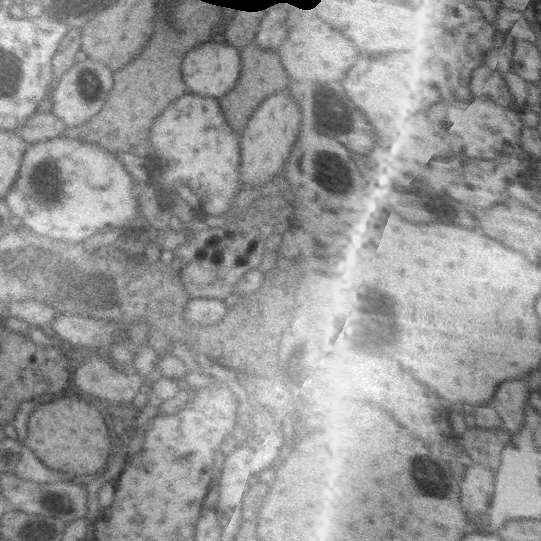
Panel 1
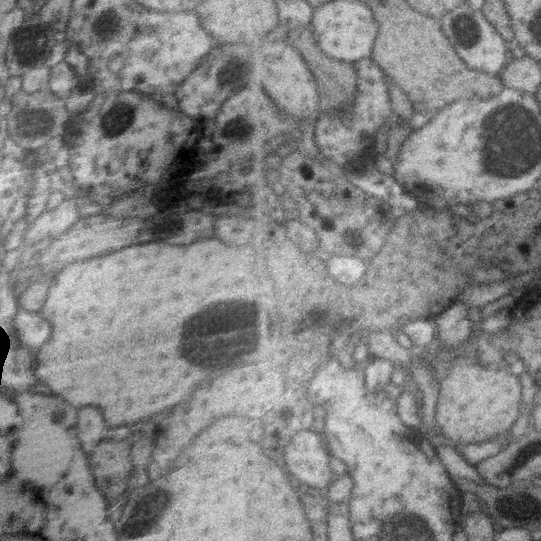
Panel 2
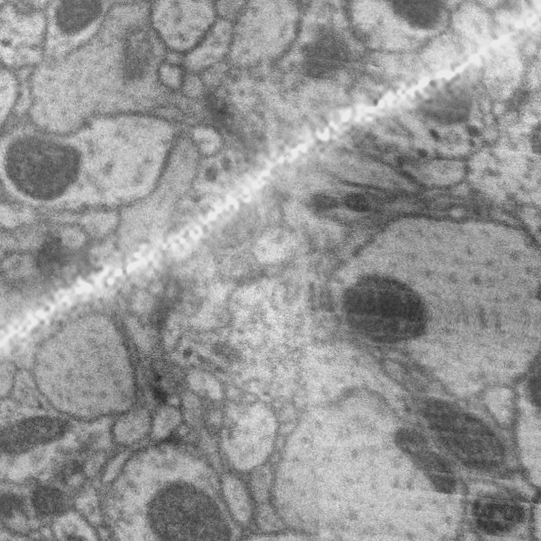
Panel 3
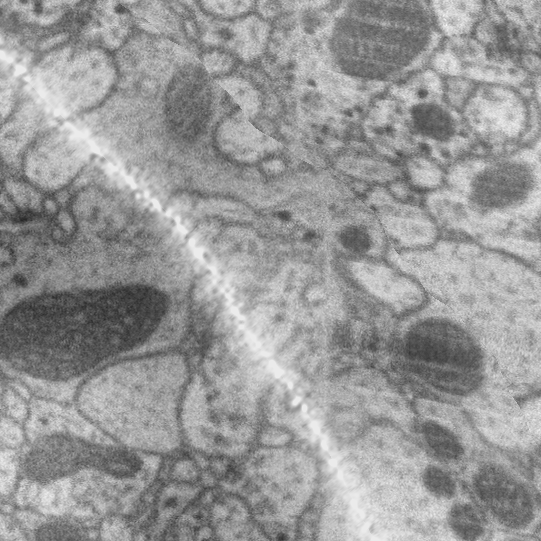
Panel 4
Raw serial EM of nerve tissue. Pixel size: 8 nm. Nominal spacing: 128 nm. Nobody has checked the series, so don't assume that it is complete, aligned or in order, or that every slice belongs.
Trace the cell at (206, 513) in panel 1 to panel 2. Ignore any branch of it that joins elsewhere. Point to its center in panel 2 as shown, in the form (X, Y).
(339, 534)

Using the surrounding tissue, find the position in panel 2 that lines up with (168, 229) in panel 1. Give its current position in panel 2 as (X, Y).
(399, 188)

